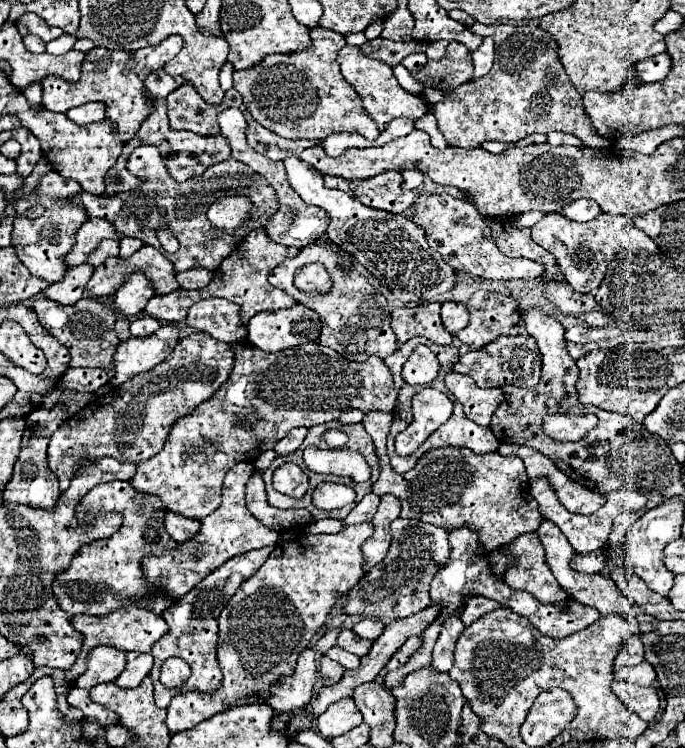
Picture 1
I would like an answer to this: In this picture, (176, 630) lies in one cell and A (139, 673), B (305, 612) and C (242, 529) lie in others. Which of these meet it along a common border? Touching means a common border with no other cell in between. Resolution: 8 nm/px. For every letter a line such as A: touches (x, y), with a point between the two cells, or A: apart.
A: touches (152, 663)
B: touches (218, 637)
C: touches (220, 567)

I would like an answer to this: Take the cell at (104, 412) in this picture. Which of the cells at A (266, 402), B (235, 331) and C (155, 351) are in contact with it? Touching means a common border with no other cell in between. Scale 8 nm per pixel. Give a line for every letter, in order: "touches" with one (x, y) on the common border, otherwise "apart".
A: touches (195, 407)
B: touches (219, 340)
C: touches (149, 369)

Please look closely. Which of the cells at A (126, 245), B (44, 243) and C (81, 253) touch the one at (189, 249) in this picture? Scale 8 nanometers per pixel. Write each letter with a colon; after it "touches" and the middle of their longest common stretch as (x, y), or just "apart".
A: touches (133, 237)
B: touches (77, 205)
C: touches (109, 222)

